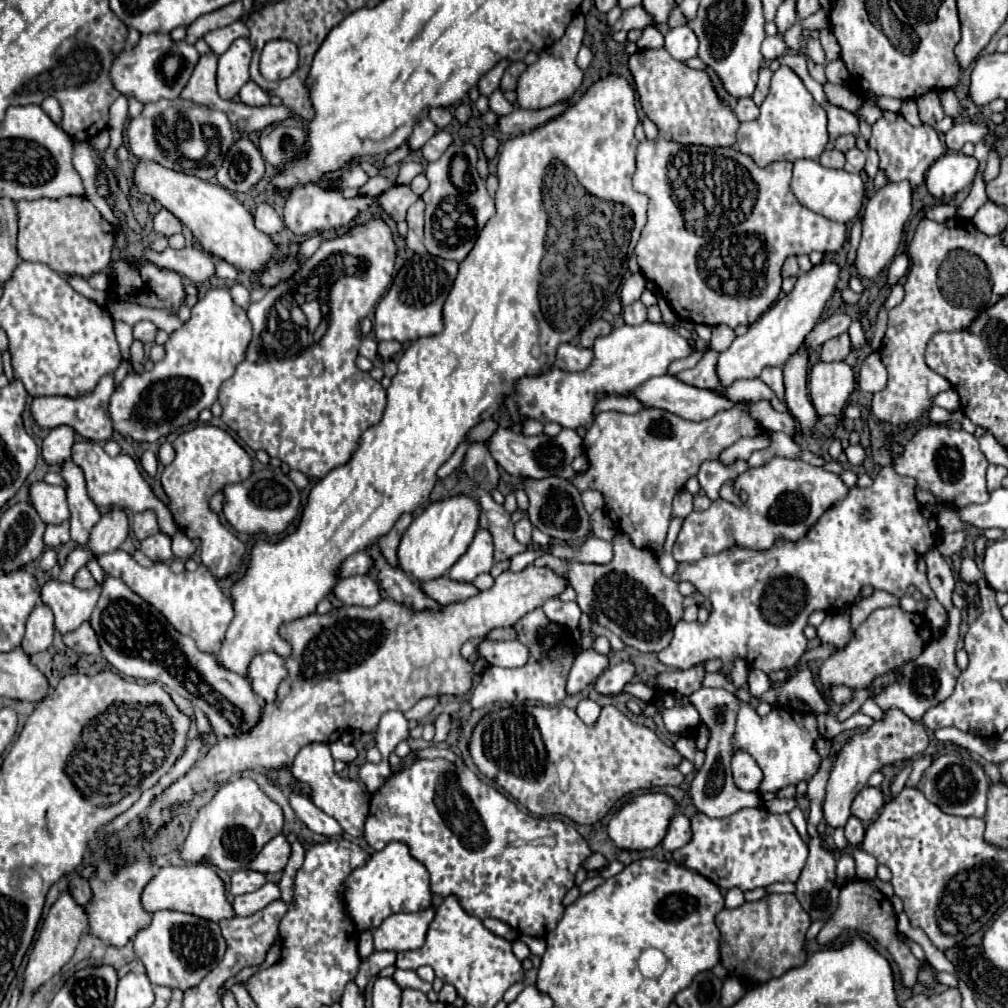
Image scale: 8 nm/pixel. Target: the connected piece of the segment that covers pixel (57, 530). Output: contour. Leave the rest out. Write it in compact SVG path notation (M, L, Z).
M58 524L58 526L46 526L44 532L44 544L48 548L62 546L70 540L70 524Z

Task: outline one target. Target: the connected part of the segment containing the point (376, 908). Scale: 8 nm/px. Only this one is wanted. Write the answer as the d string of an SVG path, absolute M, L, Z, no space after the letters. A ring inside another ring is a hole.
M390 842L384 850L374 852L364 866L356 868L344 880L346 912L360 932L378 928L390 914L426 910L430 902L432 892L428 870L410 856L408 846L402 842Z

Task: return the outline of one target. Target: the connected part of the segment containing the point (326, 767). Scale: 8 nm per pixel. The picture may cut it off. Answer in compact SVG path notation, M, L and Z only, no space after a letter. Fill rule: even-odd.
M306 744L298 754L296 754L296 760L292 764L292 774L310 786L312 790L312 802L322 808L328 816L336 818L338 824L342 826L344 832L348 832L350 836L362 836L364 832L364 820L368 816L368 806L366 806L366 790L354 782L354 780L348 780L348 778L342 778L338 776L332 768L334 764L334 758L330 756L330 748L328 744Z

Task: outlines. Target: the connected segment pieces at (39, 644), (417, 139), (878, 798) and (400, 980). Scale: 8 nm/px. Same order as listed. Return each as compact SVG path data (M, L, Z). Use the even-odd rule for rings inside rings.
M38 604L26 622L26 636L22 640L22 650L26 654L36 654L52 644L54 636L54 616L46 604Z
M426 116L426 118L422 118L422 120L418 120L418 122L416 122L416 126L414 126L412 136L408 138L410 150L418 150L418 148L422 148L422 146L424 146L424 142L426 142L426 140L430 140L436 132L438 132L438 128L436 128L436 124L434 124L434 122L430 122L430 120L428 120L428 116Z
M866 786L852 802L852 814L860 820L870 820L884 806L884 794L880 788Z
M396 970L396 974L392 978L396 980L396 984L400 988L416 988L420 992L430 992L432 990L432 984L418 978L418 974L414 970Z

